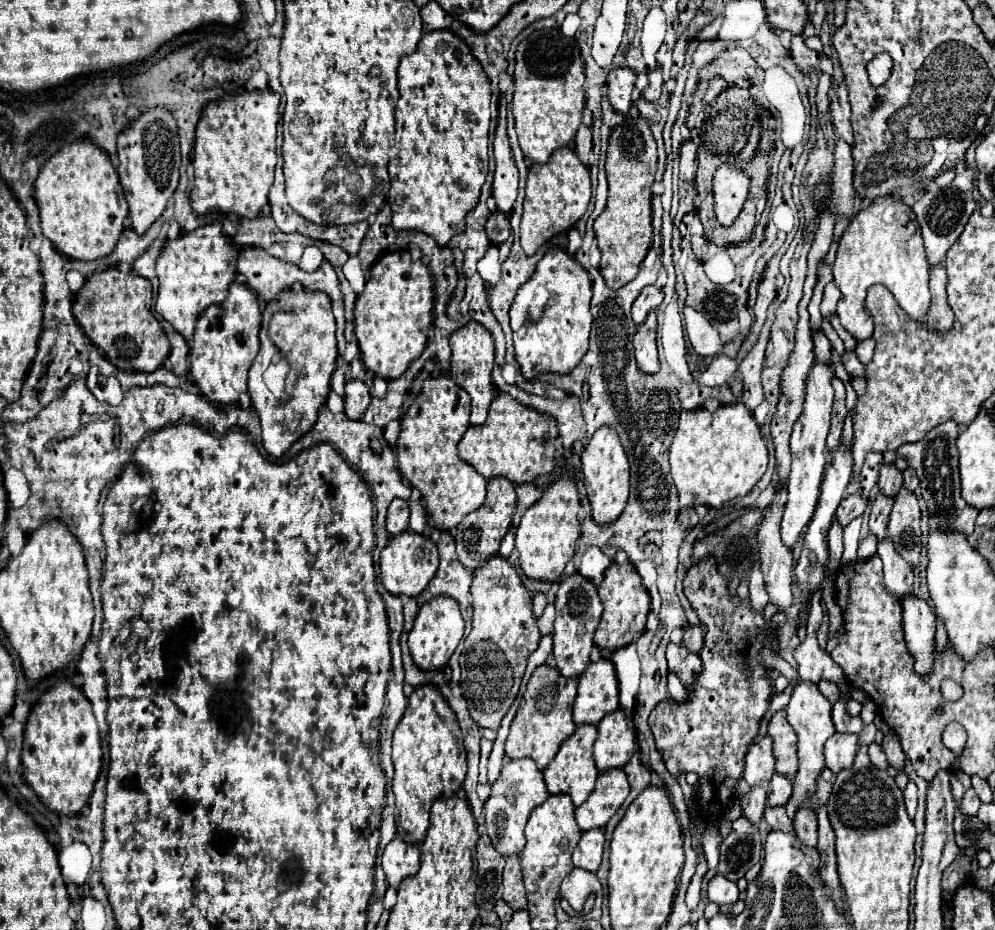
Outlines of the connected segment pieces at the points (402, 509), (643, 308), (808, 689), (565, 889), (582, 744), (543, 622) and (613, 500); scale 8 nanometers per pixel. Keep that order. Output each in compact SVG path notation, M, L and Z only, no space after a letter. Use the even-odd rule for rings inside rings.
M394 499L388 507L388 517L386 517L386 529L390 535L398 535L402 531L408 531L408 503L404 499Z
M648 285L640 291L638 299L634 301L634 307L632 307L632 319L636 325L640 325L644 319L646 319L646 313L656 309L664 299L664 293L662 289L654 287L654 285Z
M800 681L794 691L792 691L792 697L790 697L790 703L786 707L786 713L788 713L788 721L792 723L796 735L798 735L798 773L796 777L792 779L792 797L786 805L786 811L790 817L794 817L794 813L808 801L812 799L812 795L816 793L816 781L824 769L824 743L836 733L834 725L832 725L832 717L830 717L830 711L832 711L832 705L828 703L828 699L824 699L818 691L818 687L814 683L806 683L806 681Z
M572 869L572 873L562 881L560 886L560 899L566 899L574 911L582 911L584 909L584 903L586 899L590 897L592 893L592 879L596 879L594 873L588 873L588 871L582 871L582 869Z
M578 725L574 735L570 735L558 749L556 757L550 761L550 765L544 769L544 781L550 793L566 793L574 801L574 805L582 805L588 795L594 789L598 769L594 767L592 759L592 745L596 739L596 727L594 725Z
M548 603L548 605L546 605L546 609L544 609L542 617L538 619L538 623L540 623L542 635L552 633L552 623L554 623L554 603Z
M600 427L592 435L592 439L588 441L582 453L582 473L584 473L586 493L592 505L592 517L598 523L610 523L622 513L628 499L628 487L630 487L628 471L630 471L630 463L626 453L622 451L618 433L612 427Z

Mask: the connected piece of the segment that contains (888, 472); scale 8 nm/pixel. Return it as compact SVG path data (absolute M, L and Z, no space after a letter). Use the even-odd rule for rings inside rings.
M884 465L880 469L880 481L878 481L878 487L884 495L888 497L894 497L898 495L898 491L902 489L902 471L898 471L894 465Z

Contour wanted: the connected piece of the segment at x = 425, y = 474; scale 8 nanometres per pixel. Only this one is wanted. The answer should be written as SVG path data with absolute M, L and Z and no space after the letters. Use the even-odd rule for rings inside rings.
M450 375L428 377L422 391L402 419L402 431L396 443L400 473L412 487L420 489L428 525L436 529L456 527L464 515L478 509L486 499L486 479L468 463L458 459L458 441L470 425L470 395L450 379Z

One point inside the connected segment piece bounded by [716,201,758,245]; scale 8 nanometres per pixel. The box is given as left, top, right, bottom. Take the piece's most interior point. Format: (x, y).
(741, 230)

